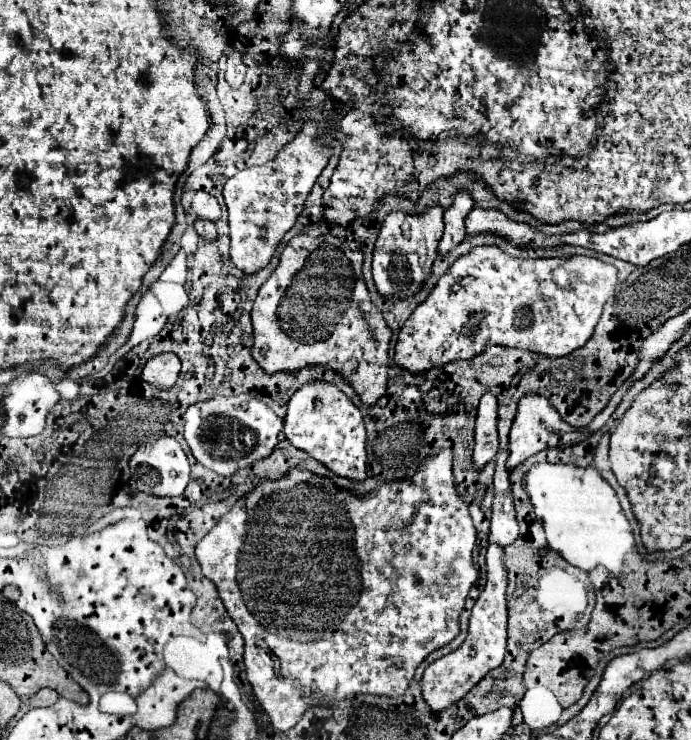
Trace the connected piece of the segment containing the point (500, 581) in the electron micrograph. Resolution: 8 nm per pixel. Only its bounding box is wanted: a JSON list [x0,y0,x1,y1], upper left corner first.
[422,545,506,711]

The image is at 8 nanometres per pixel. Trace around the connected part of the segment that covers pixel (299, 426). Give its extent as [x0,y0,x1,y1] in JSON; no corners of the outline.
[284,383,366,483]

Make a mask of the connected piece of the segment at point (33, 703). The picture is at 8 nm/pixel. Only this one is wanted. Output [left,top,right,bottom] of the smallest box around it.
[14,689,58,721]

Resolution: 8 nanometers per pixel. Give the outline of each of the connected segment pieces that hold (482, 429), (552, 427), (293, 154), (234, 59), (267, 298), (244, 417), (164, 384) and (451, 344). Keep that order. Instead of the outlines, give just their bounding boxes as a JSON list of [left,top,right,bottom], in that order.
[[472,393,498,469],[508,393,602,471],[224,107,330,275],[226,53,246,87],[252,235,392,407],[184,393,280,477],[142,353,180,389],[394,247,618,375]]

